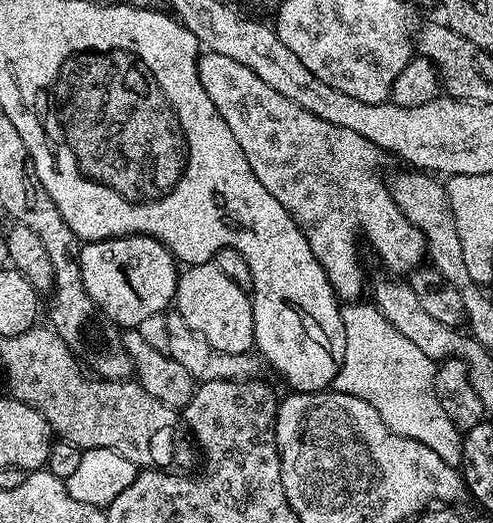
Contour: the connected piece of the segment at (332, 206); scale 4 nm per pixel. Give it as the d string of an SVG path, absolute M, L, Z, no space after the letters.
M204 52L198 62L199 78L201 87L205 87L205 95L209 95L209 99L213 99L213 107L217 107L221 119L225 119L225 123L229 123L229 131L233 131L233 139L237 139L237 143L241 143L241 151L245 151L245 159L249 159L249 167L253 167L253 175L257 175L257 179L261 179L261 187L265 187L265 191L269 191L269 195L273 195L273 199L277 199L277 203L281 203L281 207L285 207L285 211L289 211L289 215L305 235L317 263L321 263L321 267L329 279L331 290L335 292L335 296L339 298L340 302L355 303L362 298L359 296L363 293L363 269L359 266L359 249L355 246L359 233L363 233L364 239L375 248L376 255L383 260L384 267L391 272L388 274L410 275L412 271L424 264L427 257L427 240L424 239L423 232L417 226L412 225L411 220L397 207L388 182L379 178L379 168L382 167L385 157L378 146L371 143L369 139L357 135L357 131L351 131L349 127L327 123L325 119L319 119L309 111L297 107L297 103L293 103L293 99L287 99L285 95L281 95L281 91L275 91L273 87L269 87L269 83L265 83L265 79L259 79L253 71L249 71L249 67L245 67L245 63L239 63L237 59Z

